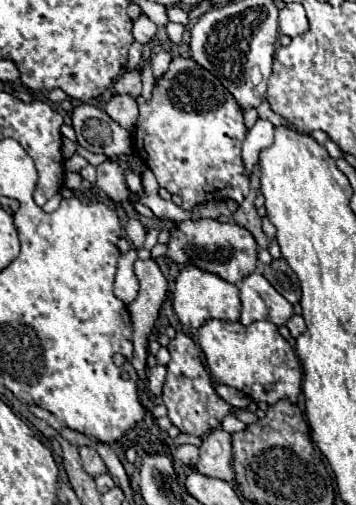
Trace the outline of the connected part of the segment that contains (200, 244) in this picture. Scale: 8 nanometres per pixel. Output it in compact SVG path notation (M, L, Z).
M204 217L198 221L180 221L174 229L170 229L166 257L176 265L194 265L222 277L228 283L240 283L258 267L258 245L248 229L236 223L220 223Z

